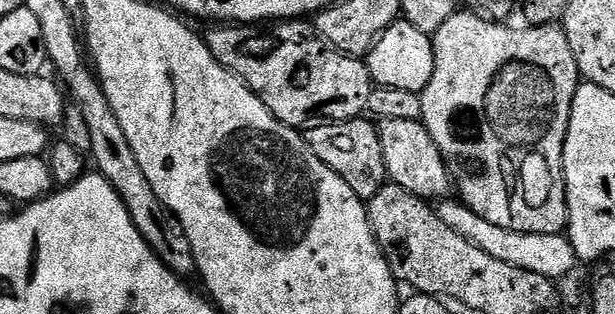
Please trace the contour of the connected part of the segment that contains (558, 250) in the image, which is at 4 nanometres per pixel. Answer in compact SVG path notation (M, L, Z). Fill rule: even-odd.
M453 199L441 200L437 204L438 217L452 227L458 234L463 235L476 247L488 252L494 259L508 263L517 269L532 271L533 274L544 275L553 281L560 281L567 278L577 266L578 260L575 249L572 247L569 238L565 234L549 233L540 235L536 232L516 232L504 227L498 227L494 223L488 223L486 219L481 219L474 211Z

